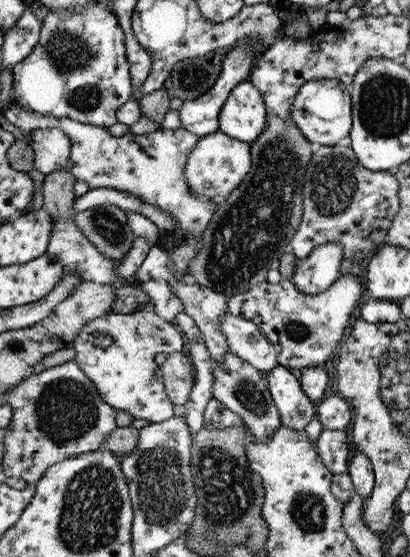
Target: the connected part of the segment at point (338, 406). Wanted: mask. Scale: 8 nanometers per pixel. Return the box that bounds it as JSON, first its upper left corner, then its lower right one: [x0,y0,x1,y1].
[316,394,353,430]

